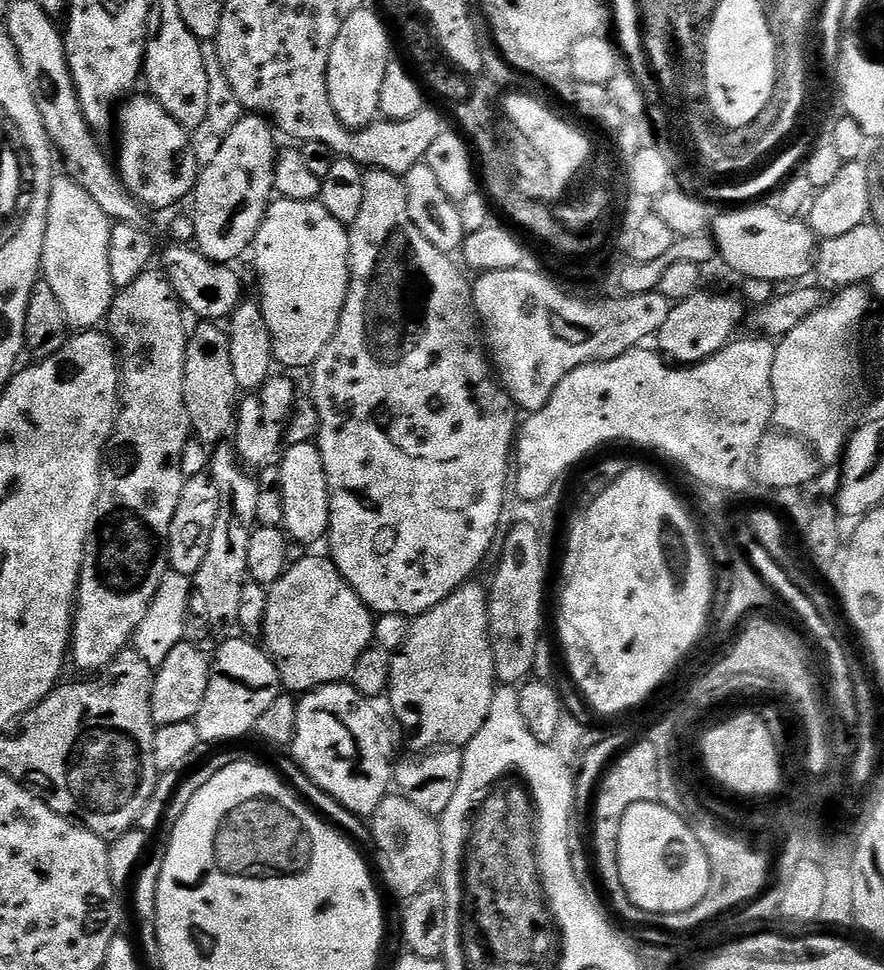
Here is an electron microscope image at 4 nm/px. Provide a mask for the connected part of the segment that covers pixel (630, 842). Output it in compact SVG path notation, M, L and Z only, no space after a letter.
M638 802L621 818L618 870L630 902L654 914L690 910L710 890L710 858L695 837L691 823L659 802Z

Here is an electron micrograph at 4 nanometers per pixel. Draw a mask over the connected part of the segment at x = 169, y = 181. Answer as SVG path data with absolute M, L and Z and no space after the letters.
M133 95L119 105L114 128L120 131L120 157L115 157L114 164L126 190L145 209L172 208L195 193L202 160L196 157L189 129L183 128L151 95L143 95Z

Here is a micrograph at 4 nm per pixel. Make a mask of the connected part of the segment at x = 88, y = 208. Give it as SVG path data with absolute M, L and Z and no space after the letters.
M56 174L52 178L50 190L50 214L46 222L46 243L42 246L43 283L54 290L62 311L66 314L66 322L72 330L96 330L108 319L108 311L112 305L114 289L110 278L110 234L113 221L109 220L102 209L78 182L74 182L67 174Z

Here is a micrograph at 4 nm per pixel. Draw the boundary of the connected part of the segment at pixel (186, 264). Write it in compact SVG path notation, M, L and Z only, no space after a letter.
M169 243L169 248L164 252L164 265L162 271L167 276L170 286L174 286L174 294L181 305L189 313L192 312L204 322L224 322L231 316L241 300L245 299L246 292L240 285L240 276L235 272L235 267L226 264L216 264L195 247L187 244Z

